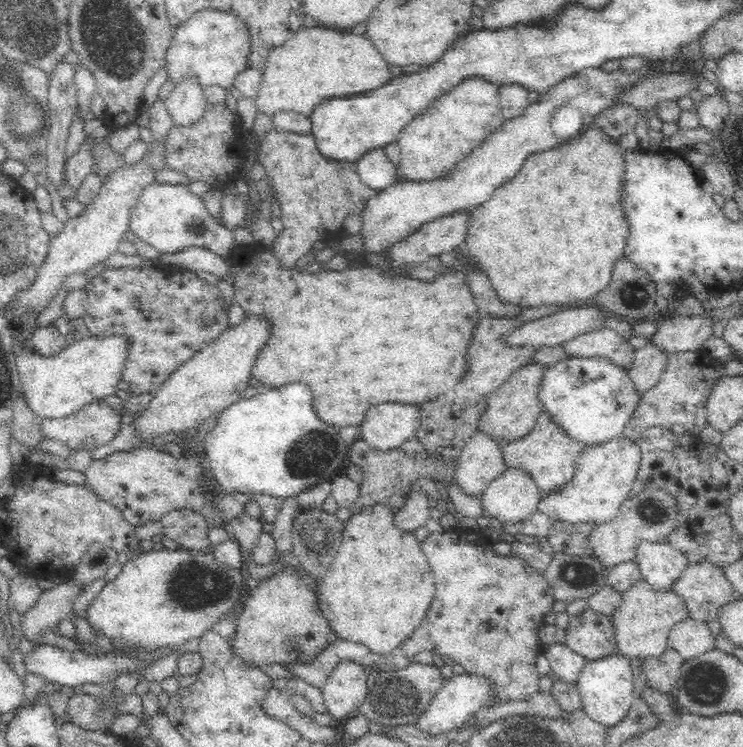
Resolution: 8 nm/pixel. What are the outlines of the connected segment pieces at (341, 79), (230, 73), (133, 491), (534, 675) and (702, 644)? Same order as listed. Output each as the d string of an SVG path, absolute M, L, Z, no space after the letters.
M317 24L311 28L298 29L284 44L278 46L268 58L263 68L264 80L260 94L255 98L258 108L273 115L278 110L295 110L309 116L314 106L325 98L345 97L363 93L390 84L394 80L394 72L377 50L368 33L354 34L350 29L338 29L328 25Z
M210 7L199 10L175 29L167 57L170 78L179 81L188 73L198 73L202 86L221 84L228 90L234 80L249 64L253 30L248 19L229 7Z
M194 444L185 445L178 454L146 446L124 452L114 452L101 460L95 460L94 465L86 472L86 477L88 488L94 489L102 499L109 502L118 511L122 520L132 528L148 524L148 522L158 522L163 515L180 508L189 508L202 513L212 524L220 526L226 522L231 523L232 520L236 520L240 516L246 516L248 506L256 504L257 501L256 493L226 489L212 469L208 451L204 447L194 446Z
M432 534L422 543L424 553L434 571L435 594L424 618L420 624L398 646L388 653L378 653L368 646L340 638L324 654L314 658L312 664L290 664L288 668L297 672L299 678L314 687L321 688L334 667L348 659L358 659L366 666L376 664L382 670L393 671L404 668L412 662L412 657L420 650L428 650L433 654L448 655L456 663L461 664L468 674L486 674L497 683L496 693L498 700L529 697L539 690L540 672L536 666L536 656L541 654L539 628L544 618L552 612L556 597L548 584L545 571L536 569L524 555L496 552L496 556L488 552L480 552L480 546L486 544L460 544L450 534Z
M688 617L674 625L669 634L669 646L678 650L684 659L692 659L714 648L716 636L708 621Z

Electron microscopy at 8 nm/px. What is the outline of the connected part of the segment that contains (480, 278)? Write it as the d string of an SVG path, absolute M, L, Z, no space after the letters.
M472 269L472 272L470 272L470 283L472 283L474 301L476 301L476 304L485 315L516 318L524 310L528 310L526 305L502 301L496 289L493 289L486 273L480 273L480 271Z

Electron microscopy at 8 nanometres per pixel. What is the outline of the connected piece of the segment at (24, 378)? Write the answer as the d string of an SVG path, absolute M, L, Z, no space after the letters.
M130 333L92 335L89 338L76 336L74 342L67 344L56 356L42 358L24 344L15 363L30 407L43 418L62 418L71 416L90 402L121 394L120 382L132 346L134 337Z

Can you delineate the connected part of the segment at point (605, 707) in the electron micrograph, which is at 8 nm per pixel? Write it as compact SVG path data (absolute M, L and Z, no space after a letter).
M612 653L597 659L587 659L577 681L584 710L594 720L607 727L620 722L632 706L634 695L631 658L624 653Z

